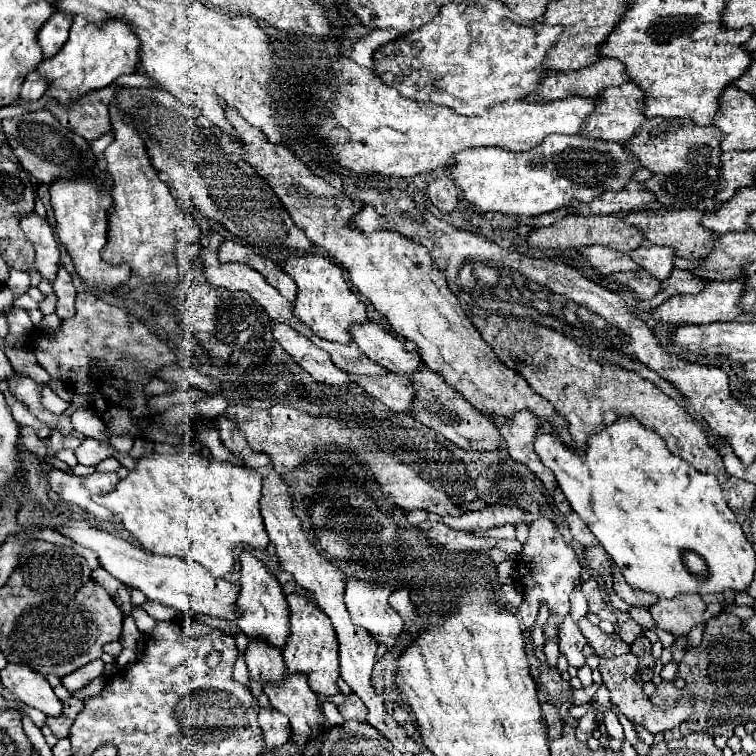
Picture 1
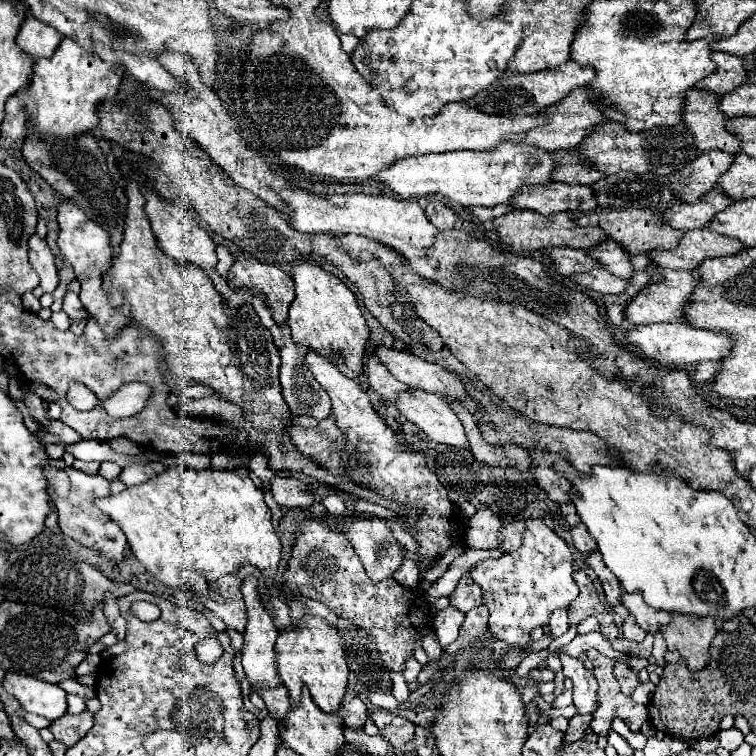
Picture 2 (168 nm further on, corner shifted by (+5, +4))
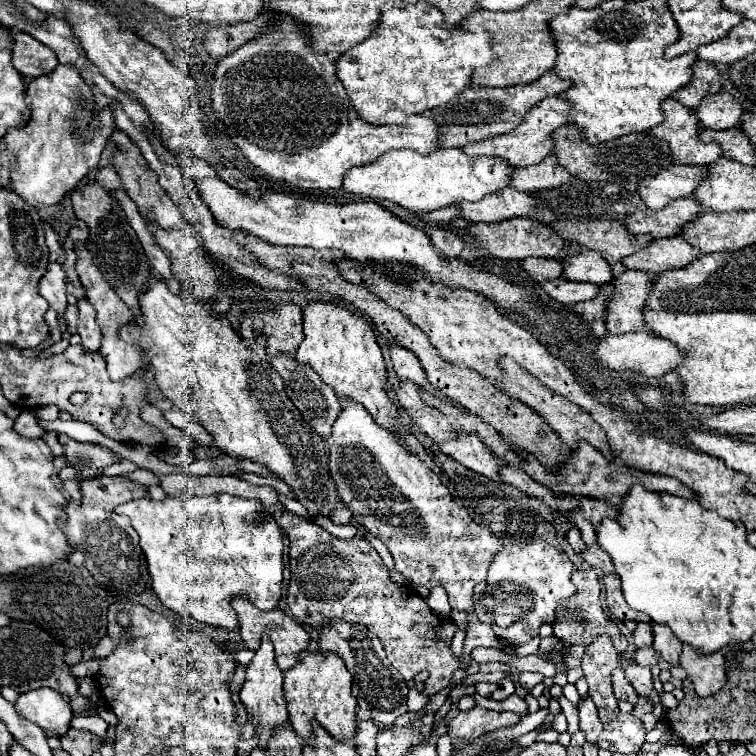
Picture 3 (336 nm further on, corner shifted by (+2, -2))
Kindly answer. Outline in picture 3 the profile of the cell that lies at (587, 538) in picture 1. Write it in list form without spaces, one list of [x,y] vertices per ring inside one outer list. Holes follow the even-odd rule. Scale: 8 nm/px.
[[[598,544],[588,546],[586,552],[582,554],[582,558],[584,558],[590,566],[594,566],[598,572],[602,572],[602,574],[614,574],[612,560],[608,560],[608,554],[606,554]]]

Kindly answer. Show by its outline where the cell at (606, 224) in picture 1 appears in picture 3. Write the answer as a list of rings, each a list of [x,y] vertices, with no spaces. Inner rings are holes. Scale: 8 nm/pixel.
[[[508,218],[504,222],[476,222],[470,224],[468,232],[480,240],[484,246],[488,246],[488,252],[500,260],[524,260],[528,256],[544,256],[544,258],[554,258],[558,252],[566,250],[570,244],[558,238],[558,234],[548,228],[546,224],[540,224],[538,220],[532,218]]]

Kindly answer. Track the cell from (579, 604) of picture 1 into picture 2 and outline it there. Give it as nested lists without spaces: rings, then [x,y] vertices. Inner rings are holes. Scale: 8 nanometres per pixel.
[[[561,608],[557,612],[551,614],[551,620],[549,620],[549,626],[551,626],[551,636],[557,638],[561,634],[565,634],[569,630],[569,622],[567,622],[569,614],[567,614],[567,608]]]

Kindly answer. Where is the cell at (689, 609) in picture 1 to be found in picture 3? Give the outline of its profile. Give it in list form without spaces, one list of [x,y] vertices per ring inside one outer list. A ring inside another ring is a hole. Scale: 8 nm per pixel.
[[[684,646],[680,666],[688,672],[688,678],[692,680],[696,694],[702,698],[716,694],[726,684],[726,666],[722,652],[698,656],[692,646]]]

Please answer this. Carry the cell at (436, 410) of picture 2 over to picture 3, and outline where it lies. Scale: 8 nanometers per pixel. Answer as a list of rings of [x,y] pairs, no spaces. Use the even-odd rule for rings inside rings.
[[[458,432],[458,438],[452,442],[440,444],[440,450],[444,454],[452,456],[462,466],[466,466],[468,470],[482,474],[496,484],[502,484],[500,462],[496,458],[492,458],[492,452],[488,452],[488,448],[484,448],[484,444],[480,442],[478,436]]]

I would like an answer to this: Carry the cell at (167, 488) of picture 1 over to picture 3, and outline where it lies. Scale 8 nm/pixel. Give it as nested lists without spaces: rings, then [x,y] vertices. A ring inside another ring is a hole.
[[[212,494],[206,498],[166,498],[162,502],[140,498],[116,506],[116,514],[126,514],[132,520],[134,530],[140,536],[140,546],[148,560],[148,570],[152,576],[152,588],[162,600],[162,604],[180,616],[192,618],[202,624],[210,624],[224,630],[238,630],[238,618],[230,606],[232,598],[248,598],[260,610],[276,610],[282,598],[282,530],[276,522],[256,520],[262,518],[262,502],[246,500],[230,494]]]

